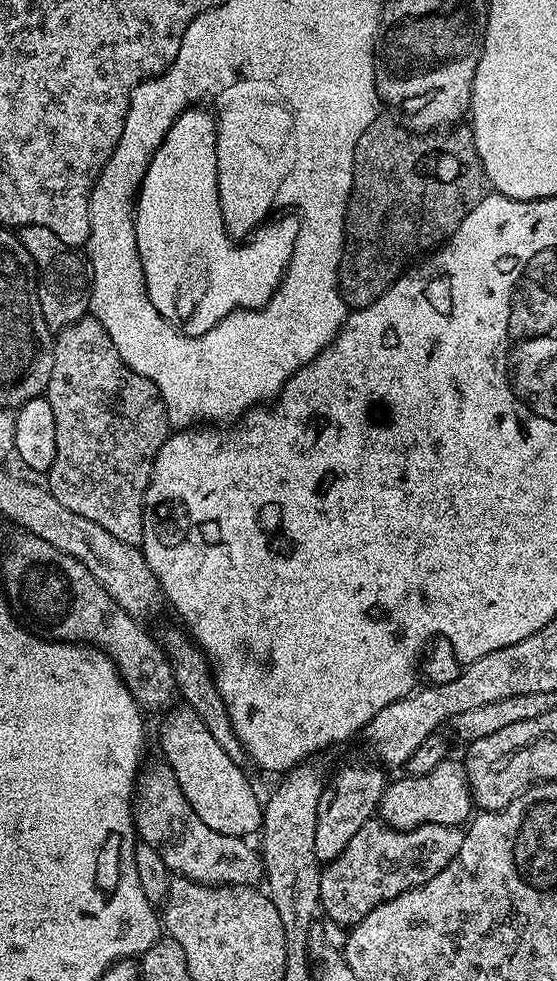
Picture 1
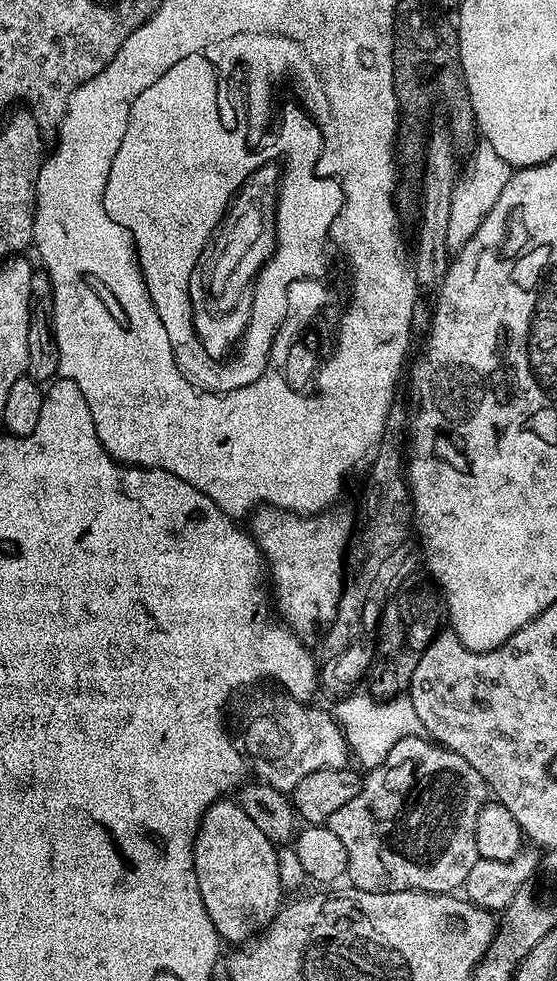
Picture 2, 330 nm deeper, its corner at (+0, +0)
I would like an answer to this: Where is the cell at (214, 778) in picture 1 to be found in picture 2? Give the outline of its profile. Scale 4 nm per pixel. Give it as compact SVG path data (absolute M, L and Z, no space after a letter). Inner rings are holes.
M221 798L212 804L210 810L206 812L200 823L200 829L196 835L196 841L192 847L194 854L194 866L196 867L196 877L198 878L198 890L202 894L202 902L206 906L206 914L210 914L210 922L214 922L214 926L218 930L221 941L232 943L232 946L244 946L249 943L257 934L264 931L276 915L280 913L282 901L280 899L286 896L284 888L280 885L278 878L278 858L276 853L278 851L277 845L270 842L270 838L266 838L266 834L262 834L262 830L258 830L258 826L254 826L253 820L246 815L246 810L242 810L239 803L233 802L231 799Z

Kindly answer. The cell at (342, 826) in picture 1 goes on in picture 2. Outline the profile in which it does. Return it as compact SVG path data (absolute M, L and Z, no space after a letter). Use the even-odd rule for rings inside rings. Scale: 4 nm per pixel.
M423 579L417 584L408 582L397 588L396 593L386 602L384 613L380 616L376 653L366 677L369 688L367 691L373 697L391 698L401 695L407 689L412 681L414 666L418 666L421 652L428 641L435 638L441 627L442 593L431 579Z

